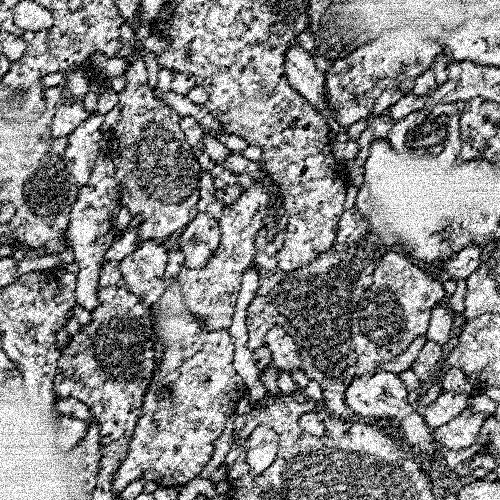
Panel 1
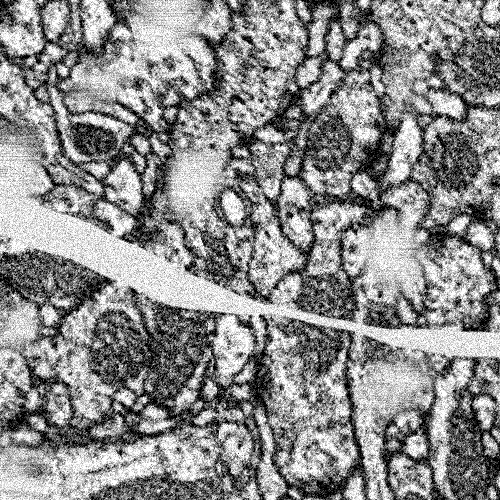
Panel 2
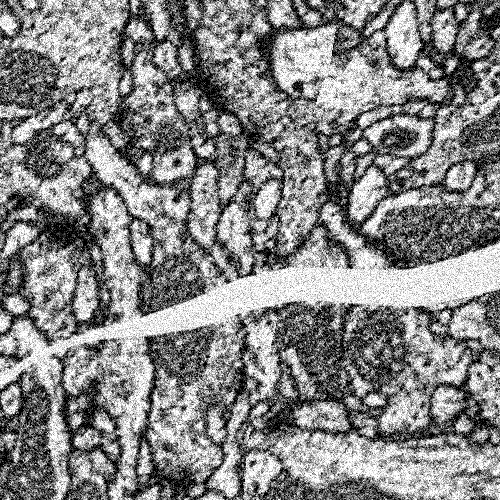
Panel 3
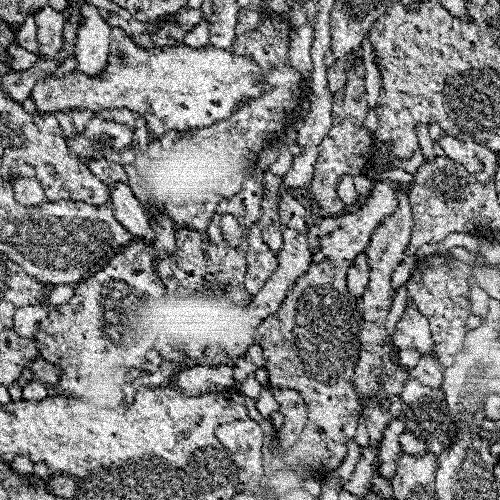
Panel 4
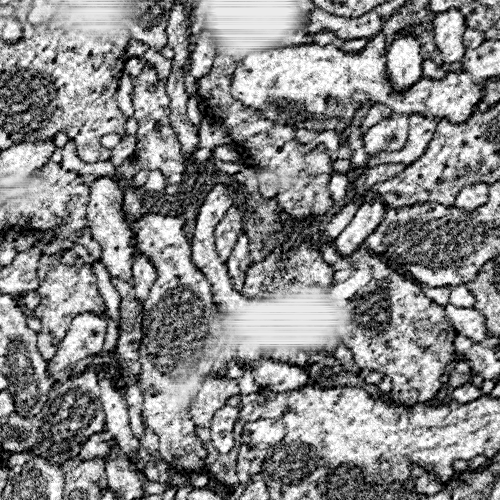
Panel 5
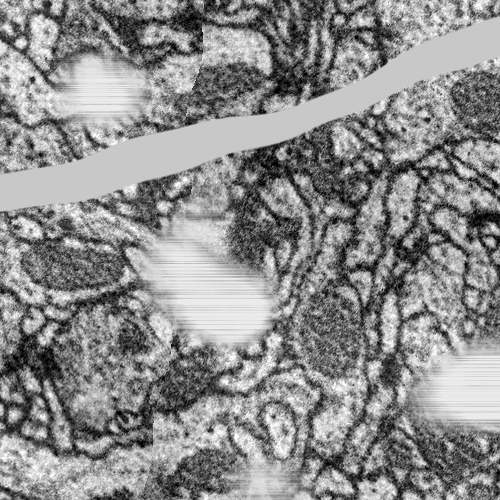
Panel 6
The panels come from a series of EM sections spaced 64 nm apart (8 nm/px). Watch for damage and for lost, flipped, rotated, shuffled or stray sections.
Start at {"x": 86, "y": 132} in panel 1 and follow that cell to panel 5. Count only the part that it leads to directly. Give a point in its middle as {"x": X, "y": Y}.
{"x": 184, "y": 338}

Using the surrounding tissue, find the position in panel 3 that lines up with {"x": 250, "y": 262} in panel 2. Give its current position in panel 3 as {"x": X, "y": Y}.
{"x": 248, "y": 252}

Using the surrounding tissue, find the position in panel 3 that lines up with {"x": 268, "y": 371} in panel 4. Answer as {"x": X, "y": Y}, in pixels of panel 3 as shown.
{"x": 238, "y": 370}

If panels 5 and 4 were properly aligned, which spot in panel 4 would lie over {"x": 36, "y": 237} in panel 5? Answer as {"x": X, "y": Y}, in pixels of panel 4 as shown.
{"x": 463, "y": 237}

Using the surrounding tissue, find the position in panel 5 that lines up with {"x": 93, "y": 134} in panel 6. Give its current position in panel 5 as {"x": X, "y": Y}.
{"x": 398, "y": 137}

